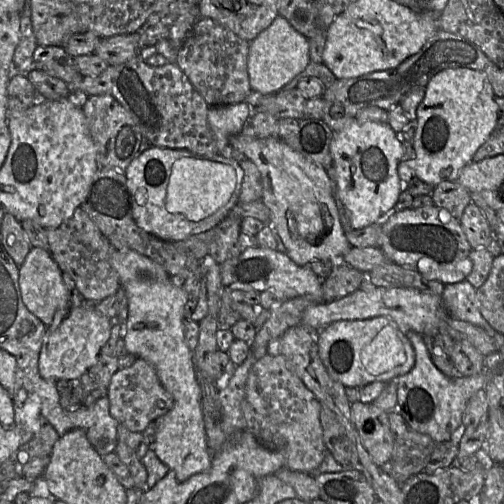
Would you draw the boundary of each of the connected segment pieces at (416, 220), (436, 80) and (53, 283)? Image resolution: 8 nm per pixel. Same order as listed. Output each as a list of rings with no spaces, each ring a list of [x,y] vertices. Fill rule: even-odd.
[[[435,204],[420,208],[407,208],[400,211],[391,212],[381,222],[381,245],[388,261],[399,264],[417,271],[429,280],[438,280],[444,285],[461,282],[466,279],[466,275],[457,269],[460,260],[467,258],[472,250],[470,243],[462,229],[462,226],[446,209]]]
[[[448,68],[434,75],[425,87],[425,96],[417,107],[417,128],[413,157],[406,161],[414,176],[432,186],[442,181],[456,181],[460,170],[472,161],[475,152],[487,140],[499,118],[495,94],[485,71]]]
[[[32,247],[25,261],[19,266],[19,286],[23,303],[46,327],[52,323],[58,310],[72,306],[61,274],[62,271],[50,252],[39,247]]]

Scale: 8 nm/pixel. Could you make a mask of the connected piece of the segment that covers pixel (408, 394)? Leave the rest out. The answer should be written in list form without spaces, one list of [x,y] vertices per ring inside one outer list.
[[[407,332],[407,337],[415,352],[413,368],[395,379],[397,383],[397,408],[406,419],[408,427],[429,435],[436,443],[449,441],[453,433],[463,424],[463,413],[469,398],[496,374],[493,370],[483,369],[473,376],[449,378],[433,363],[423,335]]]

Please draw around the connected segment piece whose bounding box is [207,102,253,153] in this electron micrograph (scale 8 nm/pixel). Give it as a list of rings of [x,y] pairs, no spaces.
[[[245,102],[209,107],[207,120],[219,153],[230,145],[232,136],[241,133],[252,114],[253,108]]]

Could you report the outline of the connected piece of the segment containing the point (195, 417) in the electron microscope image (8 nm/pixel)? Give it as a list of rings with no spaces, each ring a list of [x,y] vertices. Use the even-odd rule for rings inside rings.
[[[113,248],[110,263],[117,272],[120,284],[128,297],[128,317],[125,322],[119,323],[120,338],[124,339],[128,353],[145,359],[154,366],[162,386],[173,398],[173,407],[166,414],[154,420],[156,436],[155,442],[150,447],[159,460],[175,472],[176,479],[183,482],[194,474],[209,470],[212,459],[212,453],[207,446],[201,406],[201,389],[196,378],[193,351],[185,342],[183,321],[187,294],[181,286],[182,282],[173,280],[161,265],[133,250]]]

